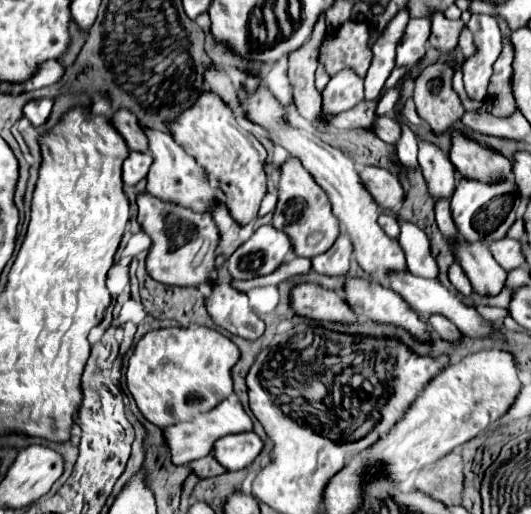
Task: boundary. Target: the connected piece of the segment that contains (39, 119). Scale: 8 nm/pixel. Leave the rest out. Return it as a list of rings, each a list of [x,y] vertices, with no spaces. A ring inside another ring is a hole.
[[[48,98],[32,100],[24,108],[24,116],[32,122],[32,126],[42,126],[48,120],[50,112],[52,112],[52,100],[48,100]]]

